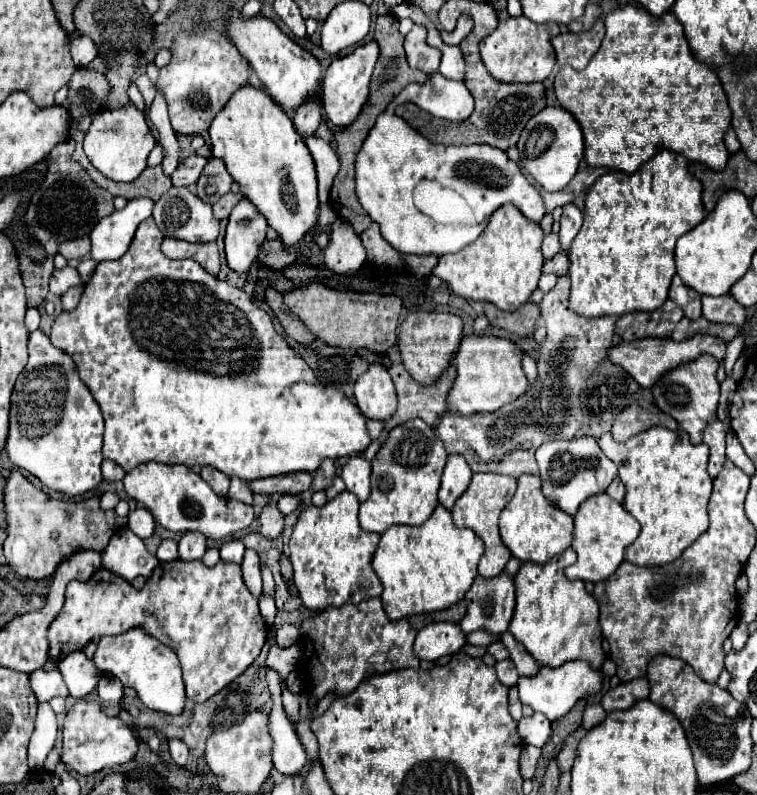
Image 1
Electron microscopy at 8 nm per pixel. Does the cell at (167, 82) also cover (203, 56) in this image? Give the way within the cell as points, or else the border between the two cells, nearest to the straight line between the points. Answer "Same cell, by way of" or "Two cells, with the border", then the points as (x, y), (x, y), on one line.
Same cell, by way of (183, 72)

